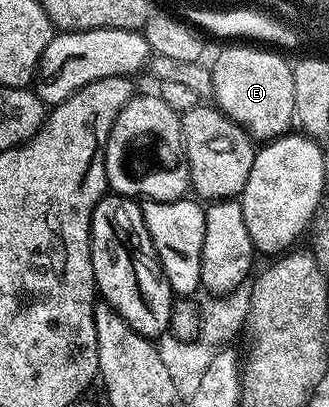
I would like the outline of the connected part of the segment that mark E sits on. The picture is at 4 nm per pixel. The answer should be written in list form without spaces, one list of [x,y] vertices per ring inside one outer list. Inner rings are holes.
[[[251,43],[228,45],[231,46],[221,50],[215,62],[209,65],[215,91],[214,104],[246,129],[252,138],[282,137],[296,120],[292,62],[279,53],[270,53],[267,47],[256,47]]]

